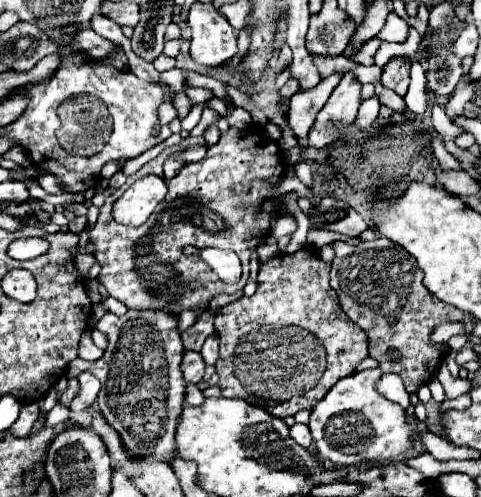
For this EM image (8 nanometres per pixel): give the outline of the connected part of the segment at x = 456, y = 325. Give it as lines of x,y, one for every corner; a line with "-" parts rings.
440,322
438,326
434,326
430,340
436,342
436,344
446,344
456,334
464,334
464,324
460,324
460,322

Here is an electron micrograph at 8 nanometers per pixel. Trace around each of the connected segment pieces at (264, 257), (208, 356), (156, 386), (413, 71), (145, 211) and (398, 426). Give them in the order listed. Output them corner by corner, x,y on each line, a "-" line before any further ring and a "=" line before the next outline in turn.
268,236
257,248
259,262
263,264
270,258
279,254
279,249
277,246
277,240
272,236
=
216,333
210,334
206,338
200,353
205,357
207,365
214,366
216,364
216,360
219,358
219,344
219,337
=
128,310
122,318
116,314
106,312
98,324
96,330
104,332
108,336
108,348
98,362
86,362
76,358
68,366
66,378
76,378
80,372
92,372
100,382
102,390
98,394
98,408
104,416
104,420
116,430
120,436
126,452
130,456
156,456
162,462
170,464
174,458
178,458
176,452
176,426
178,418
184,408
184,396
186,396
186,380
180,372
180,362
184,356
184,346
180,340
178,330
178,316
170,312
158,312
158,310
=
412,62
410,68
410,84
403,98
407,108
415,114
422,114
428,108
426,95
426,76
418,62
=
144,176
136,180
116,202
114,202
114,220
128,226
142,226
152,210
164,200
167,186
158,176
=
374,368
374,370
364,370
354,374
354,380
338,380
332,386
332,390
312,408
308,426
318,446
318,454
322,458
332,460
336,466
354,466
362,462
382,464
382,462
394,462
402,458
412,448
414,430
406,422
406,412
398,404
386,400
382,394
374,390
374,384
380,380
380,376
382,376
382,370

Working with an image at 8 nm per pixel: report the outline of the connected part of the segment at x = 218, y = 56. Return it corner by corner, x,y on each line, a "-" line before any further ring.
196,2
188,14
188,26
192,30
190,56
194,62
206,68
216,68
236,56
238,32
212,4

